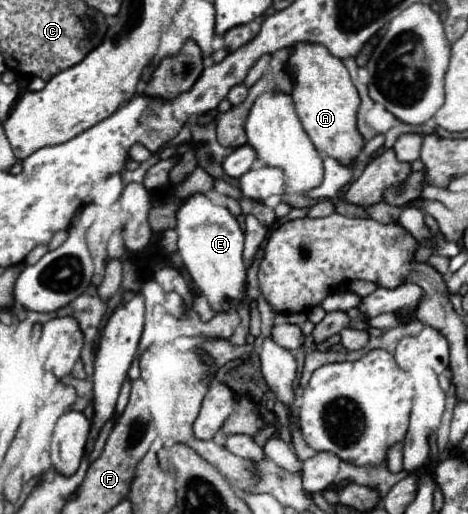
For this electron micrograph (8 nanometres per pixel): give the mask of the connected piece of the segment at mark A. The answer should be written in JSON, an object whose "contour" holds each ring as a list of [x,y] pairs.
{"contour":[[[296,43],[284,71],[292,79],[292,99],[302,127],[314,147],[320,155],[334,157],[340,163],[352,163],[360,155],[364,139],[356,129],[356,109],[360,105],[360,97],[344,63],[320,43]]]}

